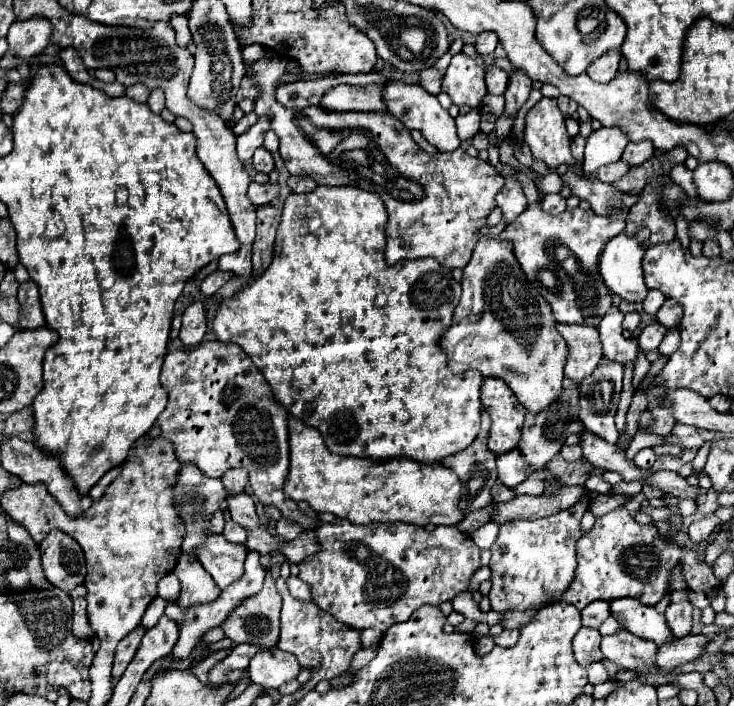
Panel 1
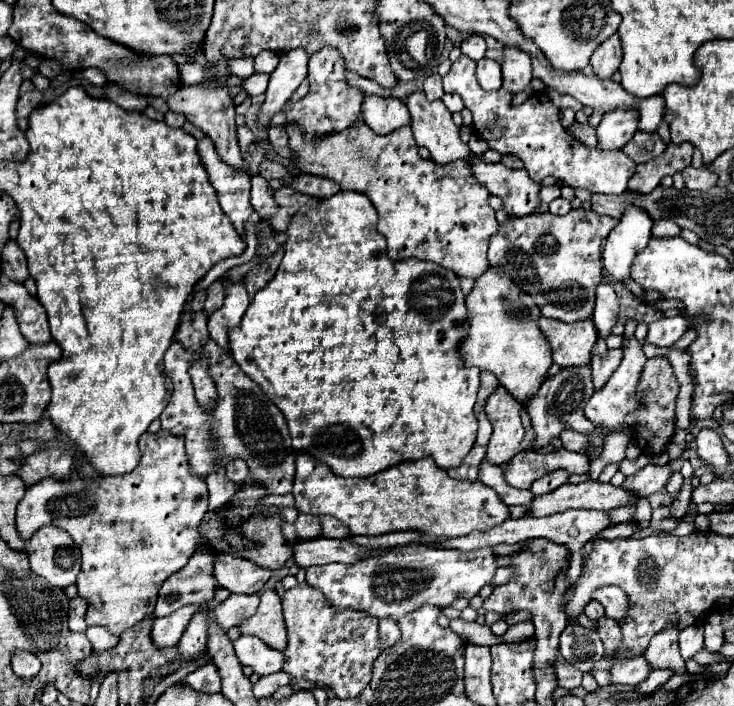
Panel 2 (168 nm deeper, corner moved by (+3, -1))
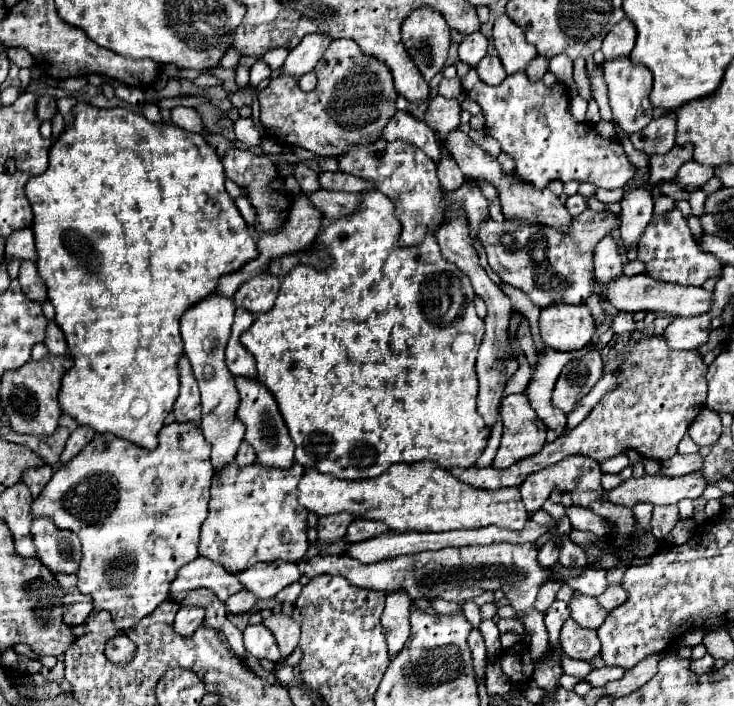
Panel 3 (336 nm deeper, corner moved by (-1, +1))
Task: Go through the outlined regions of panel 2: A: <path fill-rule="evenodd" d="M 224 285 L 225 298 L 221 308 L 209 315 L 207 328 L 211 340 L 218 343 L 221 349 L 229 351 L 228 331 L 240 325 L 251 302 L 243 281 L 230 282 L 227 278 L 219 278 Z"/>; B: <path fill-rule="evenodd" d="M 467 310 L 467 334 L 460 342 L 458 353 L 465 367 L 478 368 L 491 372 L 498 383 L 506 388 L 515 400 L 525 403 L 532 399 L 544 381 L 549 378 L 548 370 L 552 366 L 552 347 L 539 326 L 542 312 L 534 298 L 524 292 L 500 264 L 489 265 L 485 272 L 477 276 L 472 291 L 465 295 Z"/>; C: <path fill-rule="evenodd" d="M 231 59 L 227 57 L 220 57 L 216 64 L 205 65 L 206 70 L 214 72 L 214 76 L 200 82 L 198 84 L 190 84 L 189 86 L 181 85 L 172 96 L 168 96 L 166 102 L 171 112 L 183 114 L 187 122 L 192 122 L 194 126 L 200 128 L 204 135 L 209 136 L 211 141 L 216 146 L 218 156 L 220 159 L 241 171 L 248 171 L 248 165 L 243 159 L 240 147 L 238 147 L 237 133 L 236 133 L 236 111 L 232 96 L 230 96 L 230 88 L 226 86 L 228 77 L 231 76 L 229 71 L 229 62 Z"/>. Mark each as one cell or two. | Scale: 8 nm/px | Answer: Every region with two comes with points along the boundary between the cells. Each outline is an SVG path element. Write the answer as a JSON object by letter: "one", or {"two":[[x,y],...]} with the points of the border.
{"A":"one","B":"one","C":"one"}

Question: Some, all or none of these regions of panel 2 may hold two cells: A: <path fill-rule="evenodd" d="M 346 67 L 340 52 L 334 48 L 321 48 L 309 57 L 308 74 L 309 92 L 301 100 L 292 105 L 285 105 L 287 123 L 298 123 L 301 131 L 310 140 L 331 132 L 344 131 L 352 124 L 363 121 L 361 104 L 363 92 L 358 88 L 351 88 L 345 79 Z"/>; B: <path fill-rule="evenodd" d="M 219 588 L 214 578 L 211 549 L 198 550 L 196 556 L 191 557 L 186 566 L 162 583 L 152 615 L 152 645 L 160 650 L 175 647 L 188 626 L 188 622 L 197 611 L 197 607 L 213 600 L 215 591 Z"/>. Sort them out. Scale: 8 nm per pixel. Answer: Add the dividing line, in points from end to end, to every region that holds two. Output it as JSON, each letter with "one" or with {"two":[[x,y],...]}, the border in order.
{"A":"one","B":{"two":[[197,606],[195,604],[184,605],[167,615],[152,618]]}}

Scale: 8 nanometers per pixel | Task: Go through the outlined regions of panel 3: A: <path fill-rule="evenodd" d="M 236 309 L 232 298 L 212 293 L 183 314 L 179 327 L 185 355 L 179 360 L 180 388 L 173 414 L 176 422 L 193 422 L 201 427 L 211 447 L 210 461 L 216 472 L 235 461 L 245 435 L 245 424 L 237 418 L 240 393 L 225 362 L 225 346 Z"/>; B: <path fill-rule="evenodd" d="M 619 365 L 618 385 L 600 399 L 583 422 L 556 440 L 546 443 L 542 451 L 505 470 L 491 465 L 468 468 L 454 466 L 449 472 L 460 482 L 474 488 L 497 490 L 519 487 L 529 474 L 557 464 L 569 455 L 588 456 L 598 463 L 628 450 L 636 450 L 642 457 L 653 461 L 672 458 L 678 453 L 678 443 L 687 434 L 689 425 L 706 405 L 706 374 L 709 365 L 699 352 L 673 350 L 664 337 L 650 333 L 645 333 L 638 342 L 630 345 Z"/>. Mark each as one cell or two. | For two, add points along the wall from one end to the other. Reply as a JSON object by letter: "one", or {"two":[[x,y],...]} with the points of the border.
{"A":{"two":[[185,354],[200,395],[200,425]]},"B":"one"}

